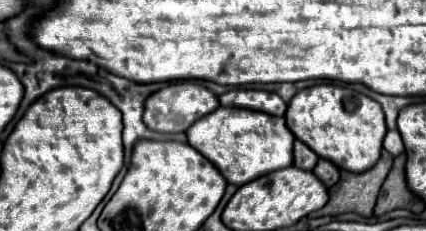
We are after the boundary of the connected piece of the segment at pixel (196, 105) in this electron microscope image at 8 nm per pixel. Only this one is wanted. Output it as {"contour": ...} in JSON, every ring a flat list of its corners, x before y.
{"contour":[[174,82,148,96,148,102,144,104,144,124,154,132,178,134,186,132,196,120,210,114,218,106,220,106,218,96,212,94,208,88,194,82]]}

